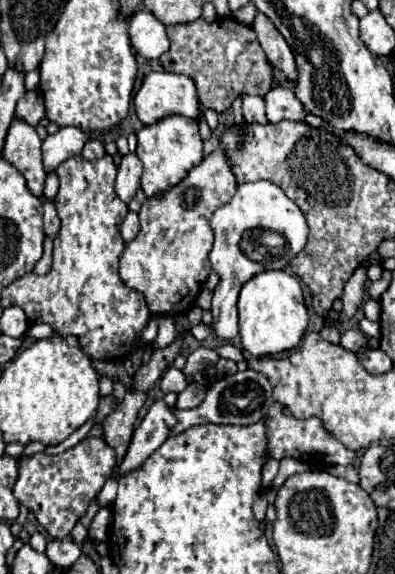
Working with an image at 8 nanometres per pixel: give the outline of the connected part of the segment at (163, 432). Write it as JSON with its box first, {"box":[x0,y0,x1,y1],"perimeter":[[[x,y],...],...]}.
{"box":[118,400,176,476],"perimeter":[[[156,400],[140,422],[140,426],[134,430],[130,448],[124,456],[124,462],[120,464],[118,474],[122,476],[130,470],[136,470],[158,446],[166,442],[172,426],[176,426],[174,408],[168,406],[164,400]]]}

